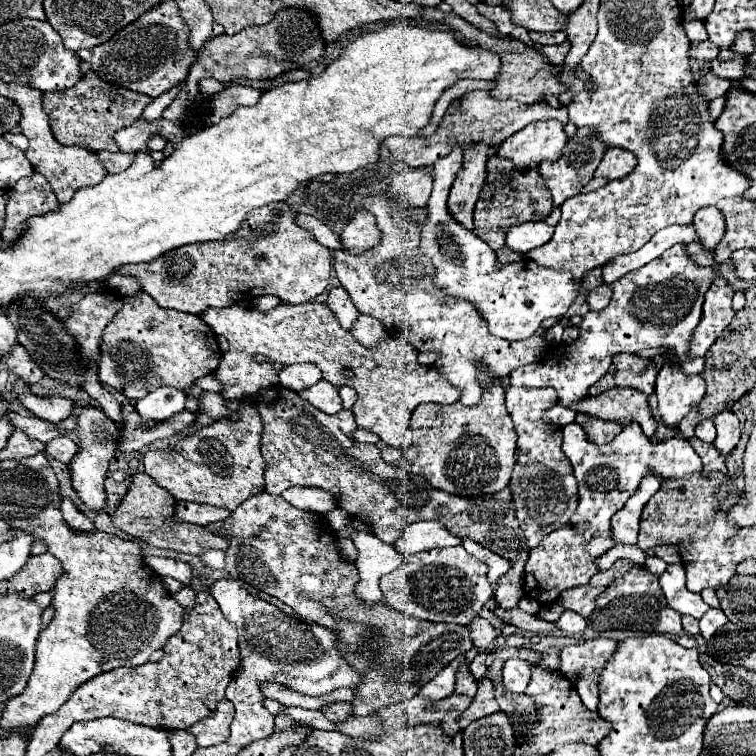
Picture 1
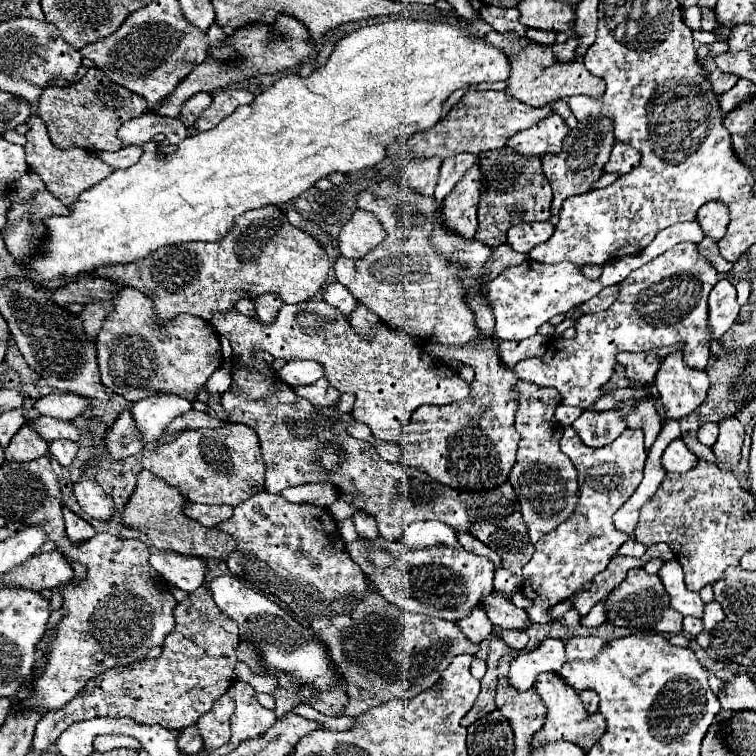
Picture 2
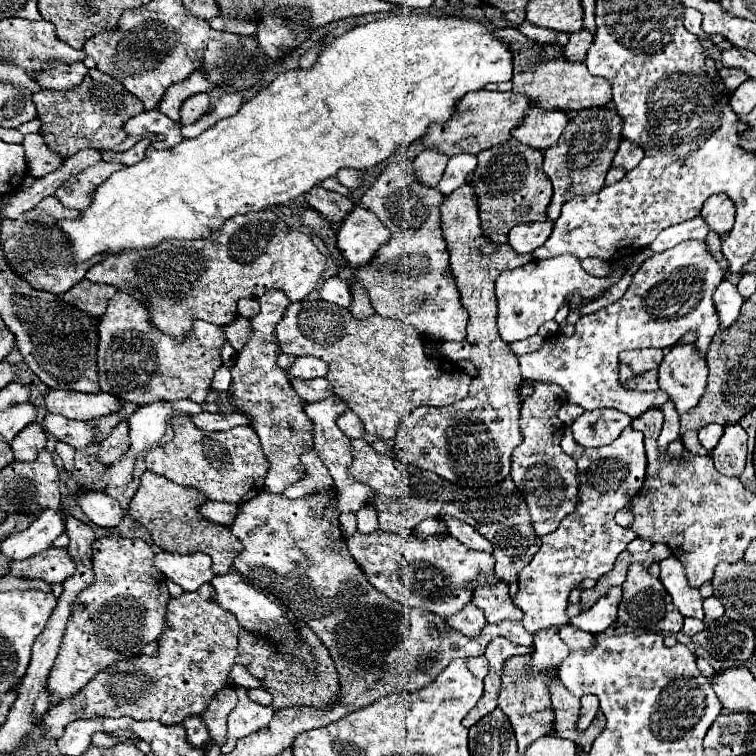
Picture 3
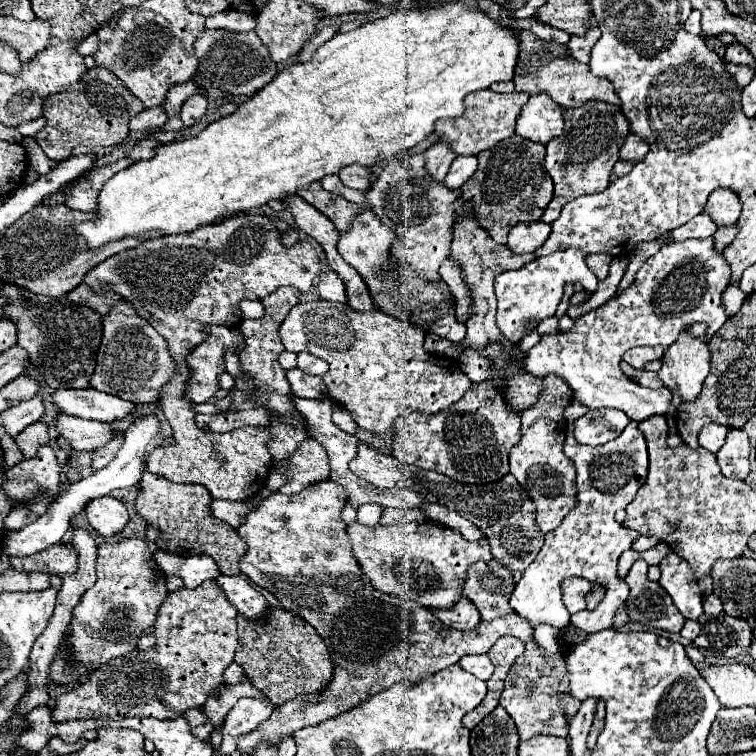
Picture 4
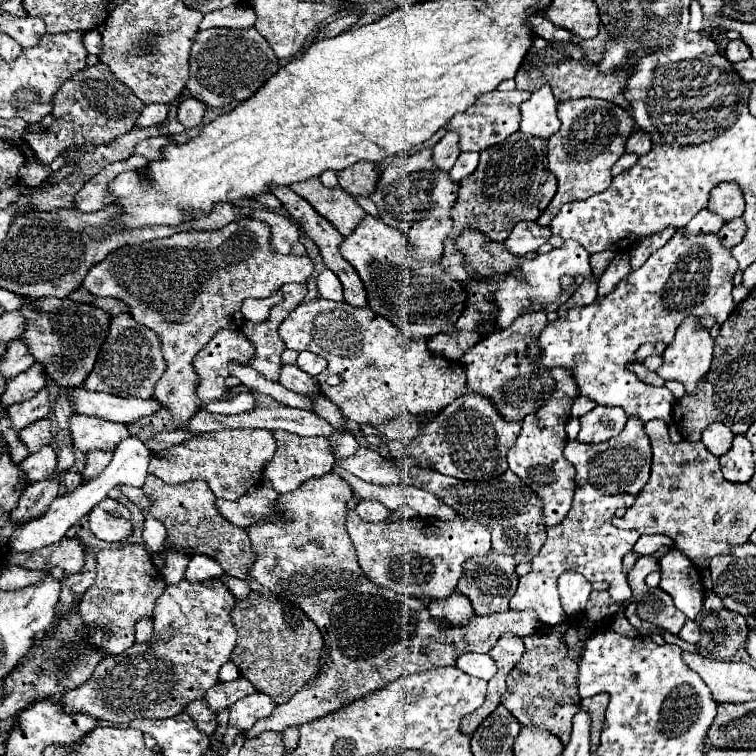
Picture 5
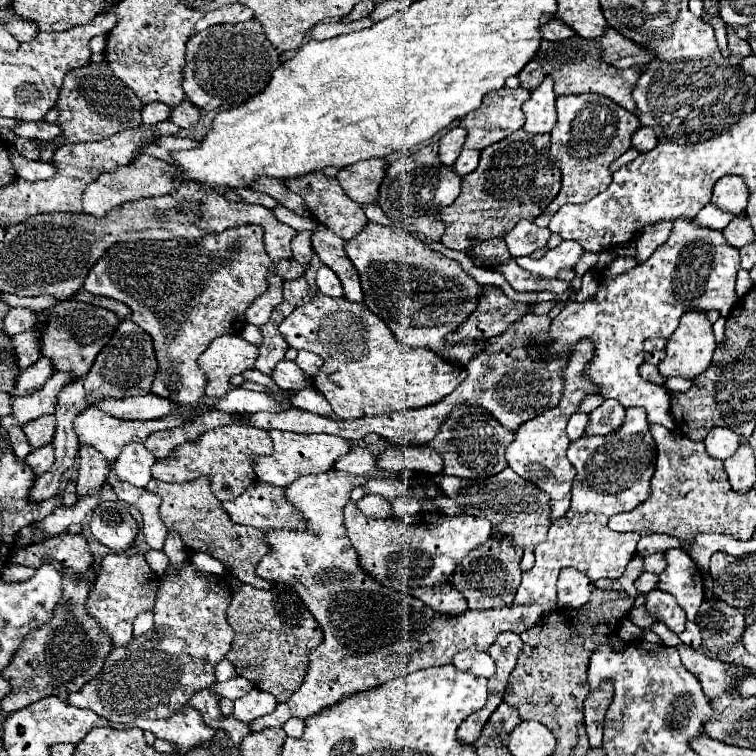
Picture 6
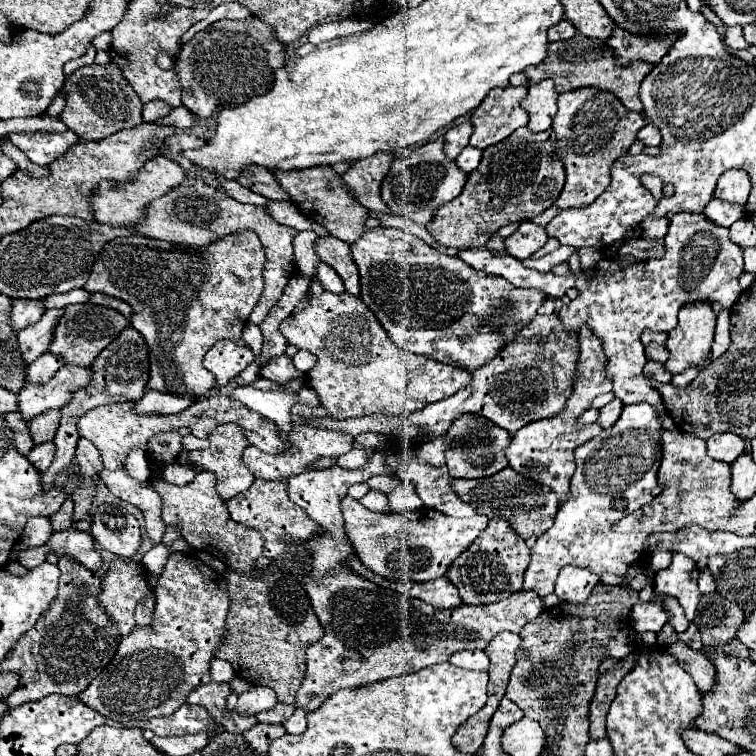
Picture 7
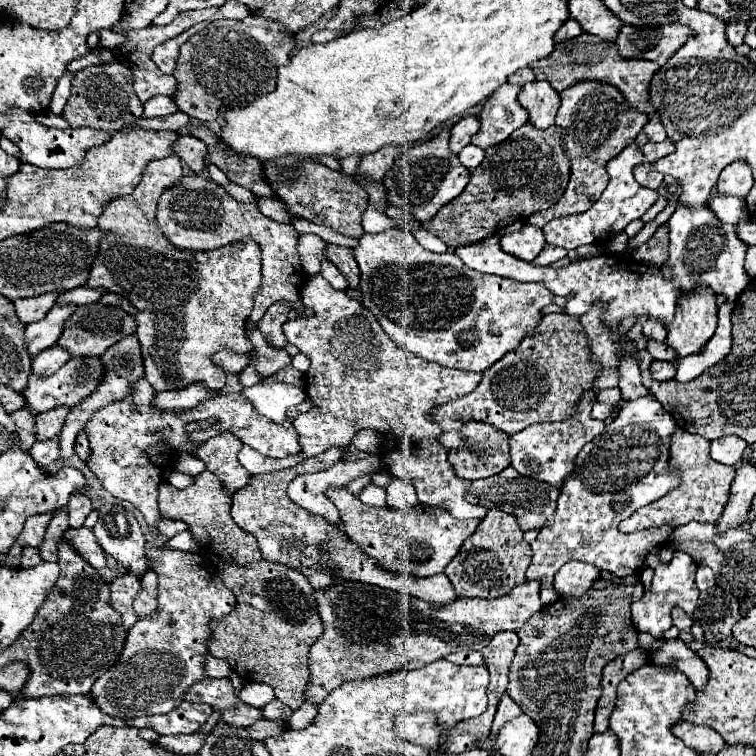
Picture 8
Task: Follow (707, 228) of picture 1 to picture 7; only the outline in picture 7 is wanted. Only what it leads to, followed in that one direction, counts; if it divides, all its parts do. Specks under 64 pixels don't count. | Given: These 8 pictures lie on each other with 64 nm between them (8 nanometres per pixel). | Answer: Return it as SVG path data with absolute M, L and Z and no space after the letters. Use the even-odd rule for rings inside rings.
M730 168L728 172L724 172L714 190L716 198L736 202L740 206L746 204L748 194L750 194L750 176L742 172L742 168Z

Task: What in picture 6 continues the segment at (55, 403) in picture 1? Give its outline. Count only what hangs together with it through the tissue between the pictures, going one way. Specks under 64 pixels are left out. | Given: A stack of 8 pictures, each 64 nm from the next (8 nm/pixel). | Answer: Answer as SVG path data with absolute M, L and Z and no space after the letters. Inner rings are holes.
M146 394L146 396L132 396L124 400L102 400L92 404L96 408L104 408L106 412L112 412L112 416L118 416L120 420L152 420L152 418L162 418L166 414L172 414L178 410L178 404L172 404L172 400L164 400L162 396L156 394Z

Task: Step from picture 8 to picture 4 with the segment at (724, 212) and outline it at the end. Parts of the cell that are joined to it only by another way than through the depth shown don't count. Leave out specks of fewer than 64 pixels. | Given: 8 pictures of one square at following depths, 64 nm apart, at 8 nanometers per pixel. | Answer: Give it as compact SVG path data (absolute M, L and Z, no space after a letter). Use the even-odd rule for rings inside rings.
M700 212L700 216L694 216L690 222L686 222L684 226L668 232L668 238L664 240L664 244L672 242L672 240L688 240L688 238L708 238L718 230L716 222L706 214Z

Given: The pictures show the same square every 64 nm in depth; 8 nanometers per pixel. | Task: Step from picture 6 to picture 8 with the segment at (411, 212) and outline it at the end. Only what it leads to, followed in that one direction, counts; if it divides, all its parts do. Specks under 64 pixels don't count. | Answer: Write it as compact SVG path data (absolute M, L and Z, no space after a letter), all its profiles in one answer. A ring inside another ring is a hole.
M444 128L438 136L422 142L422 146L410 148L406 154L396 158L394 166L384 176L384 184L388 188L388 202L394 206L410 208L418 222L432 218L444 204L462 194L466 184L470 182L470 170L464 168L458 156L448 148L448 138L450 128Z

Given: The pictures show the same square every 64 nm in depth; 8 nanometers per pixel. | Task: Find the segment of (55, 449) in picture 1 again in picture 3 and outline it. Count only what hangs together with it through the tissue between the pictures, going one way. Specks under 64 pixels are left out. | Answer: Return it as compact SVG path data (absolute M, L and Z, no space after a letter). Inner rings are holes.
M58 442L58 444L56 444L56 454L60 456L60 460L64 462L64 468L66 468L68 472L74 470L74 452L76 452L76 450L72 450L72 446L68 446L68 444L64 444L64 442Z

